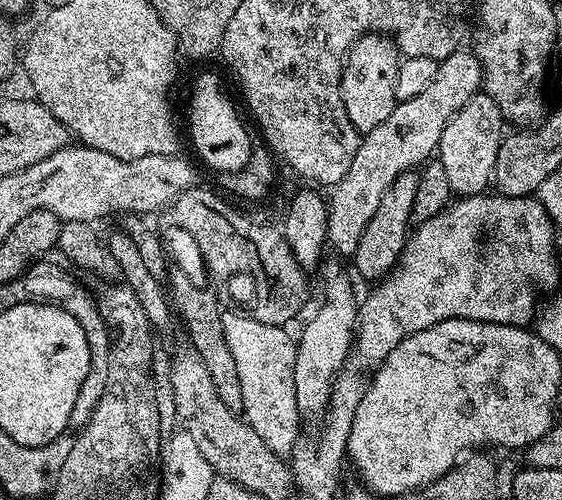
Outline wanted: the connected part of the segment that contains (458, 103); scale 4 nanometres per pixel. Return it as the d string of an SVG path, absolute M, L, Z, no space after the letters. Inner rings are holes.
M459 48L451 56L437 63L435 77L431 79L431 84L427 84L427 88L423 88L423 92L419 92L419 96L411 96L411 100L398 102L391 116L387 116L387 120L383 120L379 128L369 130L361 138L359 148L351 160L351 168L347 168L347 176L343 176L343 180L339 180L331 190L333 202L331 198L327 234L330 239L341 238L341 243L337 246L339 253L345 256L353 255L359 244L359 236L363 236L363 228L371 224L371 216L375 216L375 212L381 207L387 188L395 184L399 175L410 173L434 157L437 145L443 136L443 128L447 128L451 116L455 116L455 112L459 112L459 108L463 108L463 104L467 104L471 96L478 94L482 86L481 65L477 55L472 49Z

